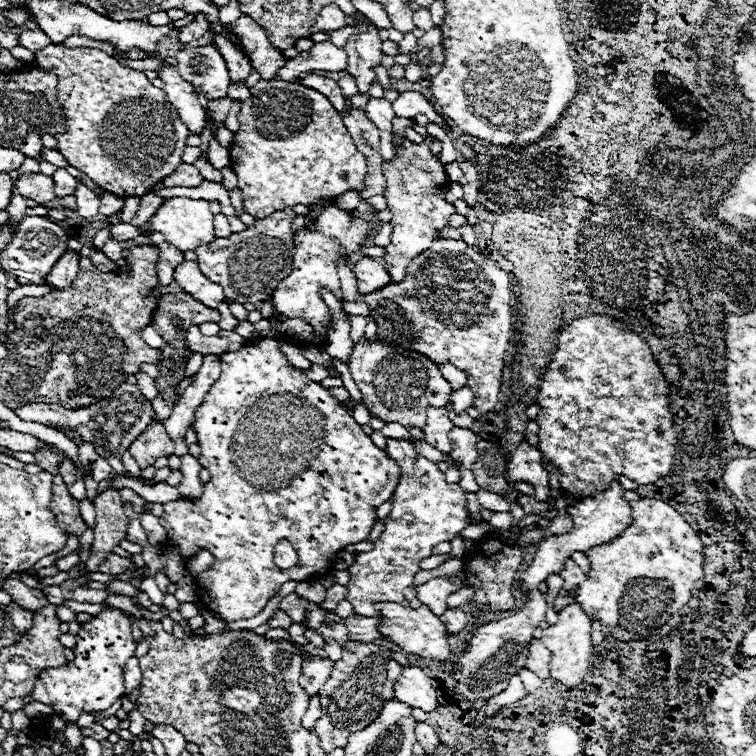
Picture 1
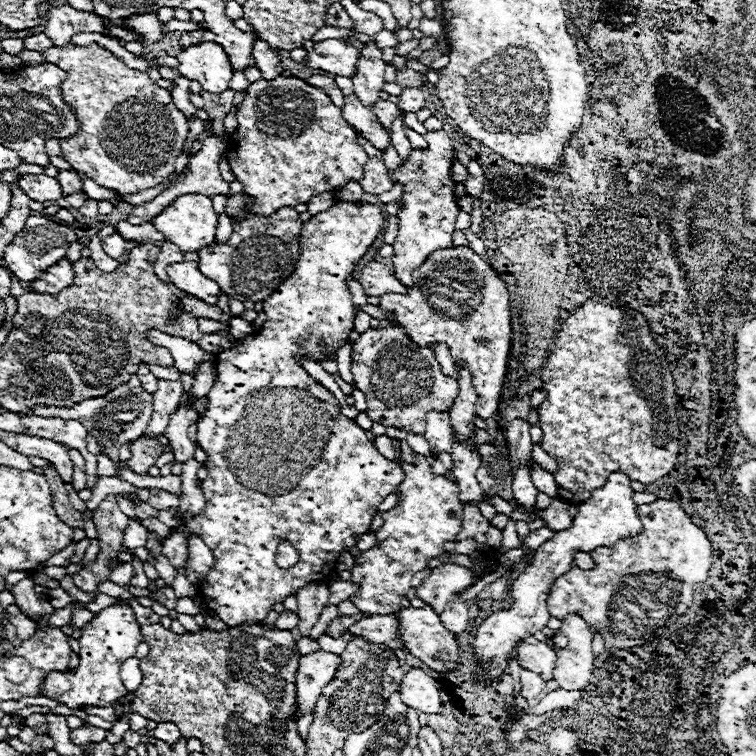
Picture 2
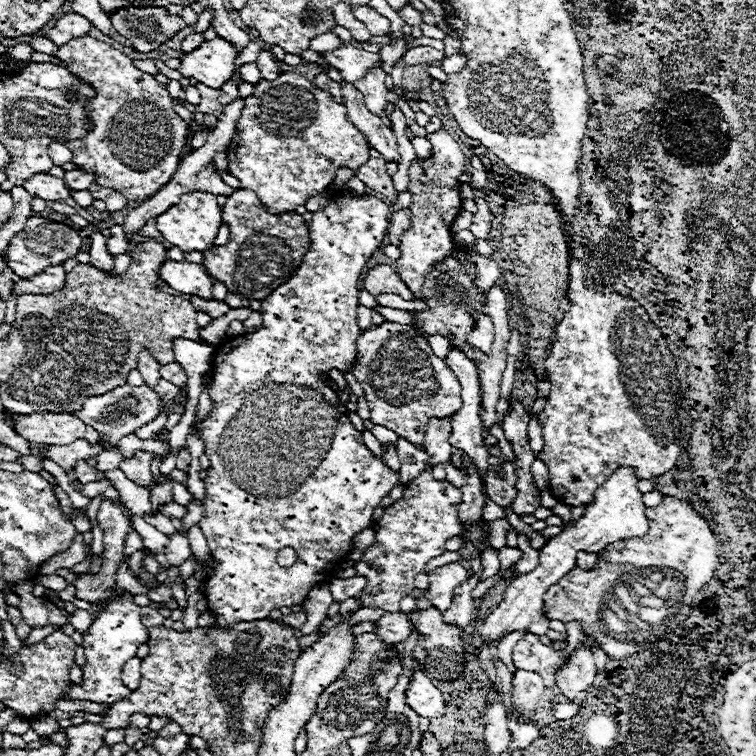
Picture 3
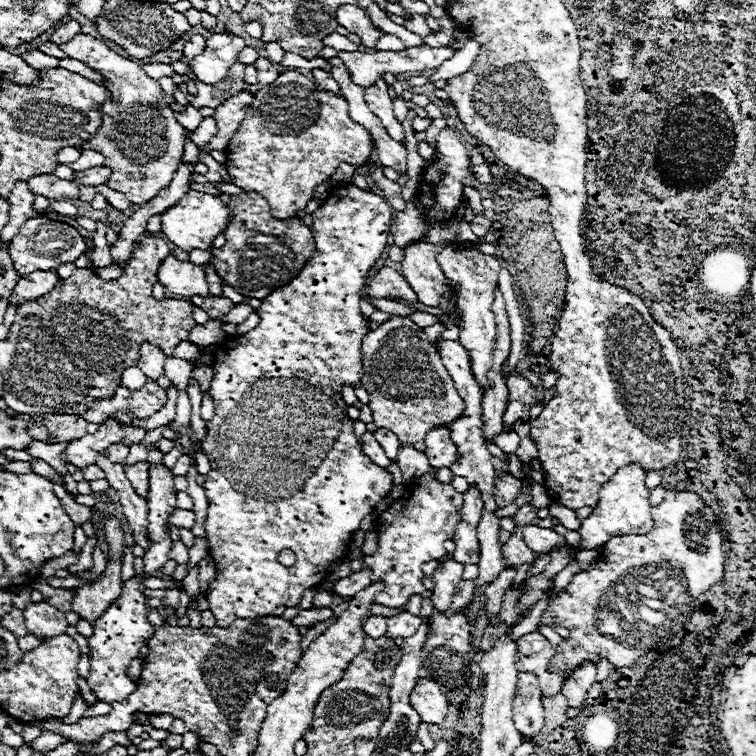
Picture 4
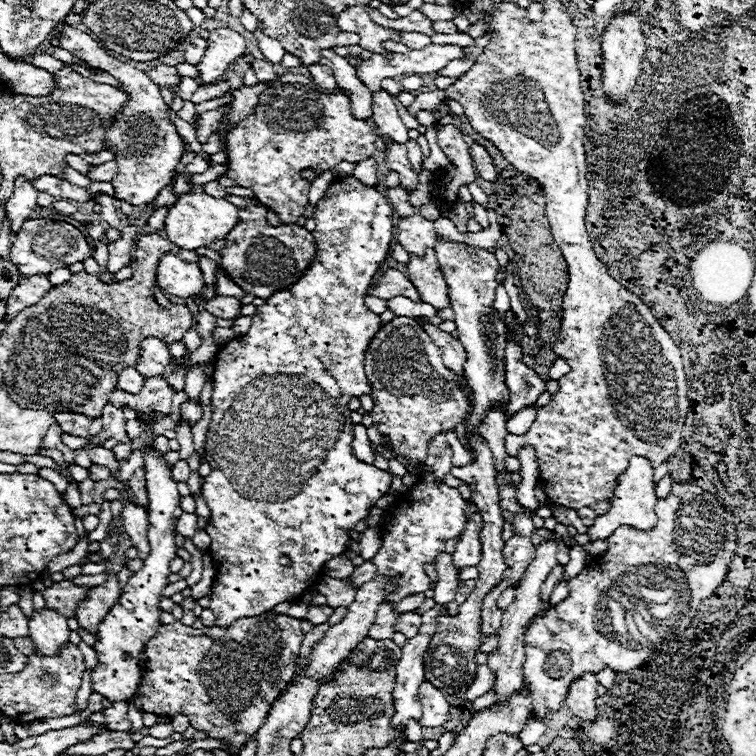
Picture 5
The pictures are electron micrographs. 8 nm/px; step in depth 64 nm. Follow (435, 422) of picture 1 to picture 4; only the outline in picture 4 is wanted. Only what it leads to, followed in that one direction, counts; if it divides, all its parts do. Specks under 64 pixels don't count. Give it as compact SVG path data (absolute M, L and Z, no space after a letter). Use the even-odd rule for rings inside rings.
M448 426L432 428L426 436L426 456L432 468L450 468L456 462L456 448L450 440Z

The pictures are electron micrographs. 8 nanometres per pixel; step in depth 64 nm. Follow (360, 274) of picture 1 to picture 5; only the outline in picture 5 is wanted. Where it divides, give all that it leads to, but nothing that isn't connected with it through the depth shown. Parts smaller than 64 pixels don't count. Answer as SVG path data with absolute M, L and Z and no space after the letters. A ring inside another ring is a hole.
M388 268L370 288L372 296L376 298L382 298L382 300L390 300L394 296L404 296L412 302L420 302L420 294L418 290L414 288L414 284L408 280L406 274L394 270L394 268Z

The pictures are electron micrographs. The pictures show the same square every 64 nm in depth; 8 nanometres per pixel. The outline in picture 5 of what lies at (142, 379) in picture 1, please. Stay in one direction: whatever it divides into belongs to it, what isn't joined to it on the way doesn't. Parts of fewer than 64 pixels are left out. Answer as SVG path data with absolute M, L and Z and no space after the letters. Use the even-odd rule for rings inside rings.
M146 338L142 344L140 344L140 358L136 362L136 370L150 378L150 376L160 376L166 366L170 364L170 352L168 352L168 346L162 344L162 340L154 340L154 338Z

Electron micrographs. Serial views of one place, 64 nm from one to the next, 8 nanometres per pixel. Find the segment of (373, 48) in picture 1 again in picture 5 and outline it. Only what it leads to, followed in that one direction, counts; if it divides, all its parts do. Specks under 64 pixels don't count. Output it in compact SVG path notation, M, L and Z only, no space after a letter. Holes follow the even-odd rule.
M378 90L372 94L372 116L378 128L378 134L384 140L394 140L398 144L408 142L408 128L400 120L396 104L386 90Z

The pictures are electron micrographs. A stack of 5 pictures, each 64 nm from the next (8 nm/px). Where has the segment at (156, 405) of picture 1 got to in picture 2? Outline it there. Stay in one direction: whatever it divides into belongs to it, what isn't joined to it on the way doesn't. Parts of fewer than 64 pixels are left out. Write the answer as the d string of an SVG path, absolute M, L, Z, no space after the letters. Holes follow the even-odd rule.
M160 380L158 390L153 394L154 413L146 428L146 436L162 434L170 422L172 412L178 408L180 398L184 396L184 388L180 380Z

